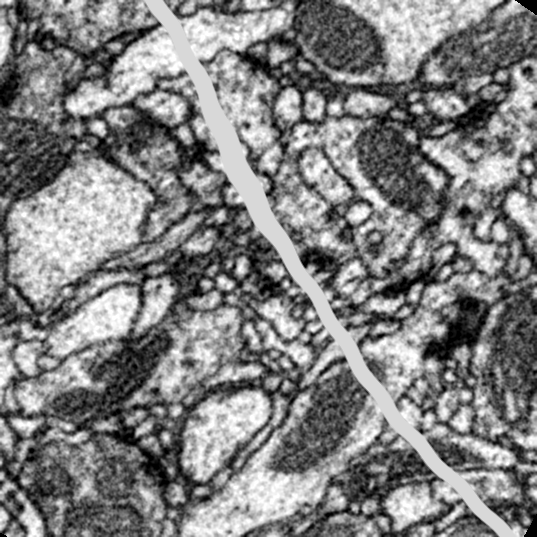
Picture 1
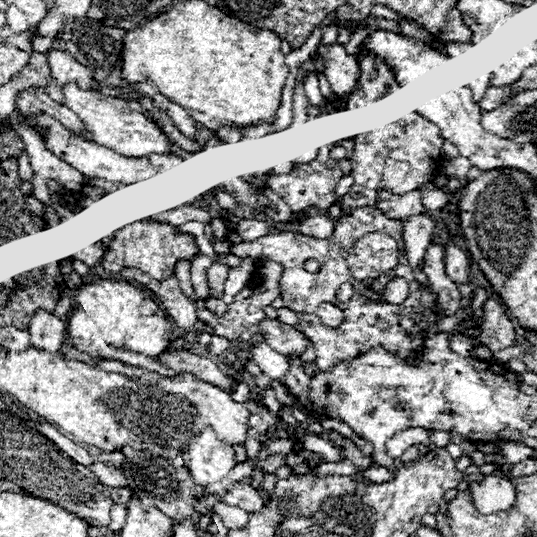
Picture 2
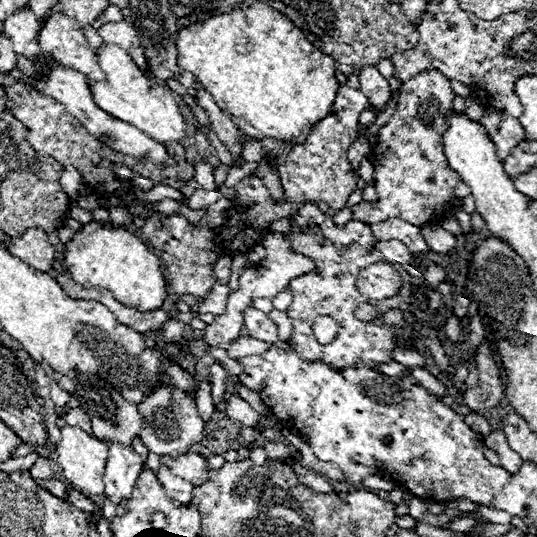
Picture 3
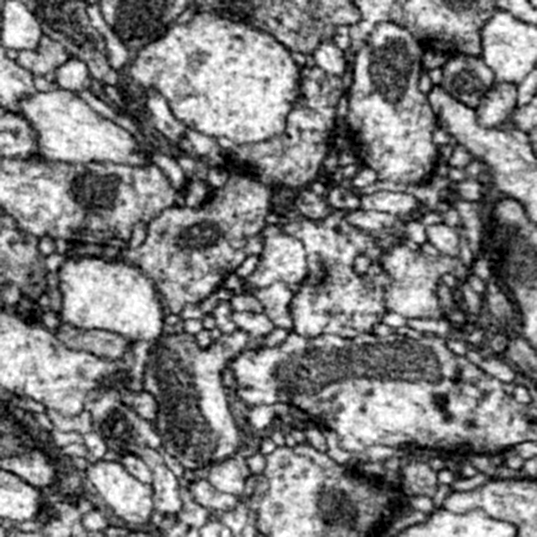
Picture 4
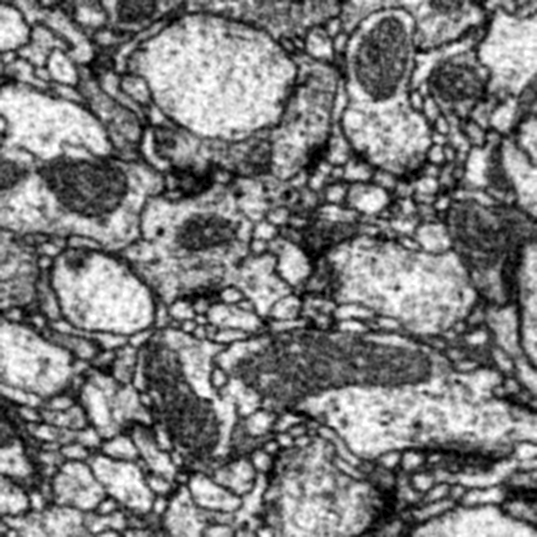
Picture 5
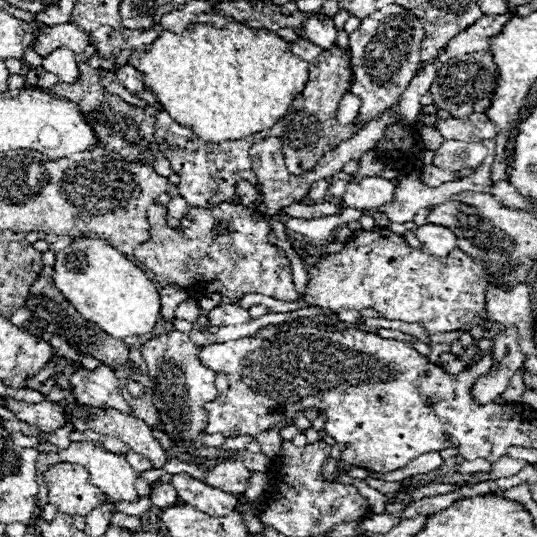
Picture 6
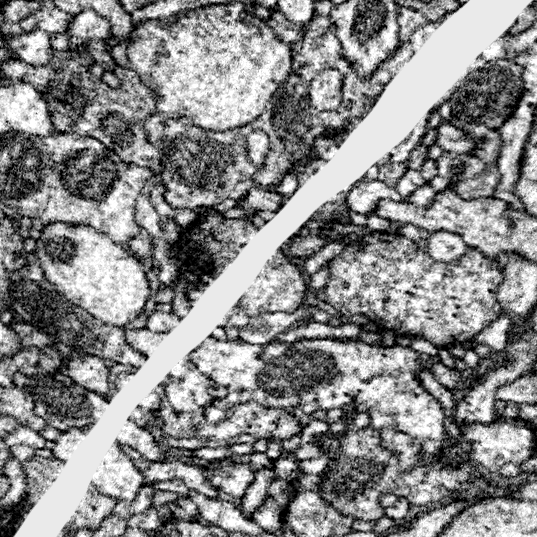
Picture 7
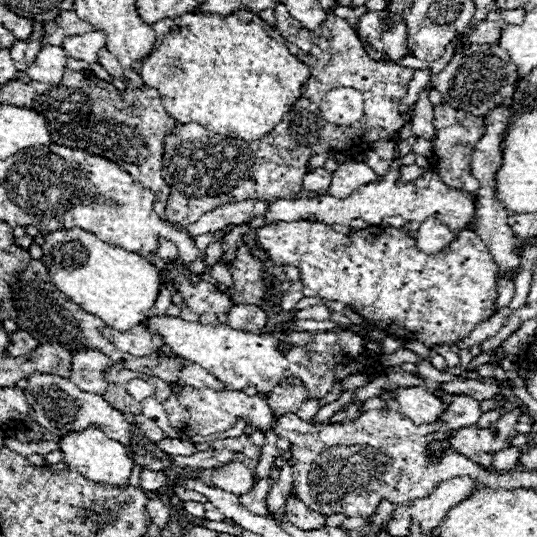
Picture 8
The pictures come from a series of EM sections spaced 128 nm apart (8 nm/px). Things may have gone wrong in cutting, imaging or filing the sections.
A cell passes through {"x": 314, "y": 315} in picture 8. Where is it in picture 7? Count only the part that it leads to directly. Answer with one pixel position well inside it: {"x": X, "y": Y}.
{"x": 265, "y": 328}

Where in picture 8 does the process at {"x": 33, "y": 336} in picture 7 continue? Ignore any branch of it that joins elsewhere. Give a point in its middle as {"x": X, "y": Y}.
{"x": 22, "y": 343}

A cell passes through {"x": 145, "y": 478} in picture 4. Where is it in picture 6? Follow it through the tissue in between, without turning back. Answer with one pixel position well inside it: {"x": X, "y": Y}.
{"x": 164, "y": 496}

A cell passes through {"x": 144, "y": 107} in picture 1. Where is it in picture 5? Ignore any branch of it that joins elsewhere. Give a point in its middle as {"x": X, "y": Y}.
{"x": 319, "y": 44}

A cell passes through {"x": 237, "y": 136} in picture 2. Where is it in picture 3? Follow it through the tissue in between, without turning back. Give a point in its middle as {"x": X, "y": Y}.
{"x": 252, "y": 152}

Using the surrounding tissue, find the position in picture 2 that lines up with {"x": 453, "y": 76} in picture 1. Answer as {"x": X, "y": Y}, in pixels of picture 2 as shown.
{"x": 527, "y": 333}

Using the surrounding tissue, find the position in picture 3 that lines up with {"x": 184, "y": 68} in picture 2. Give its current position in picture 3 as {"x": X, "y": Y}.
{"x": 234, "y": 72}

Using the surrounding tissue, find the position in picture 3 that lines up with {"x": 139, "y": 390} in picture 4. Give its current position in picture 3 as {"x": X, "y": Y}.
{"x": 122, "y": 356}

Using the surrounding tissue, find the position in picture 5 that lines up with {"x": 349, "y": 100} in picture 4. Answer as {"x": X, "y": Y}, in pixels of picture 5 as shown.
{"x": 342, "y": 99}

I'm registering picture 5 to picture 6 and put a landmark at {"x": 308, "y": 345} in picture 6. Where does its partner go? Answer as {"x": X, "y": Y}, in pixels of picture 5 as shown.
{"x": 301, "y": 344}

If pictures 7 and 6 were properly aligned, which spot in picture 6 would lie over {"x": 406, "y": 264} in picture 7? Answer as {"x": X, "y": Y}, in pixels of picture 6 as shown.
{"x": 397, "y": 256}

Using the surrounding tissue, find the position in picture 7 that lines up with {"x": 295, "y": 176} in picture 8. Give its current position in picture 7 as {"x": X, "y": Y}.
{"x": 285, "y": 167}

